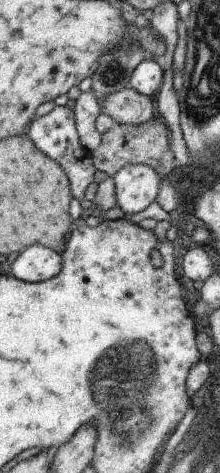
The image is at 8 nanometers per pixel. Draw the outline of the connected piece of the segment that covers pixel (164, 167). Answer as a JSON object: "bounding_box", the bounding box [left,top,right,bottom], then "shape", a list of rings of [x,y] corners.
{"bounding_box":[90,117,174,178],"shape":[[[157,117],[140,125],[130,123],[114,124],[101,134],[101,141],[90,154],[93,166],[98,171],[104,171],[108,178],[128,164],[150,166],[161,178],[167,176],[174,167],[174,157],[166,137],[166,125]]]}

